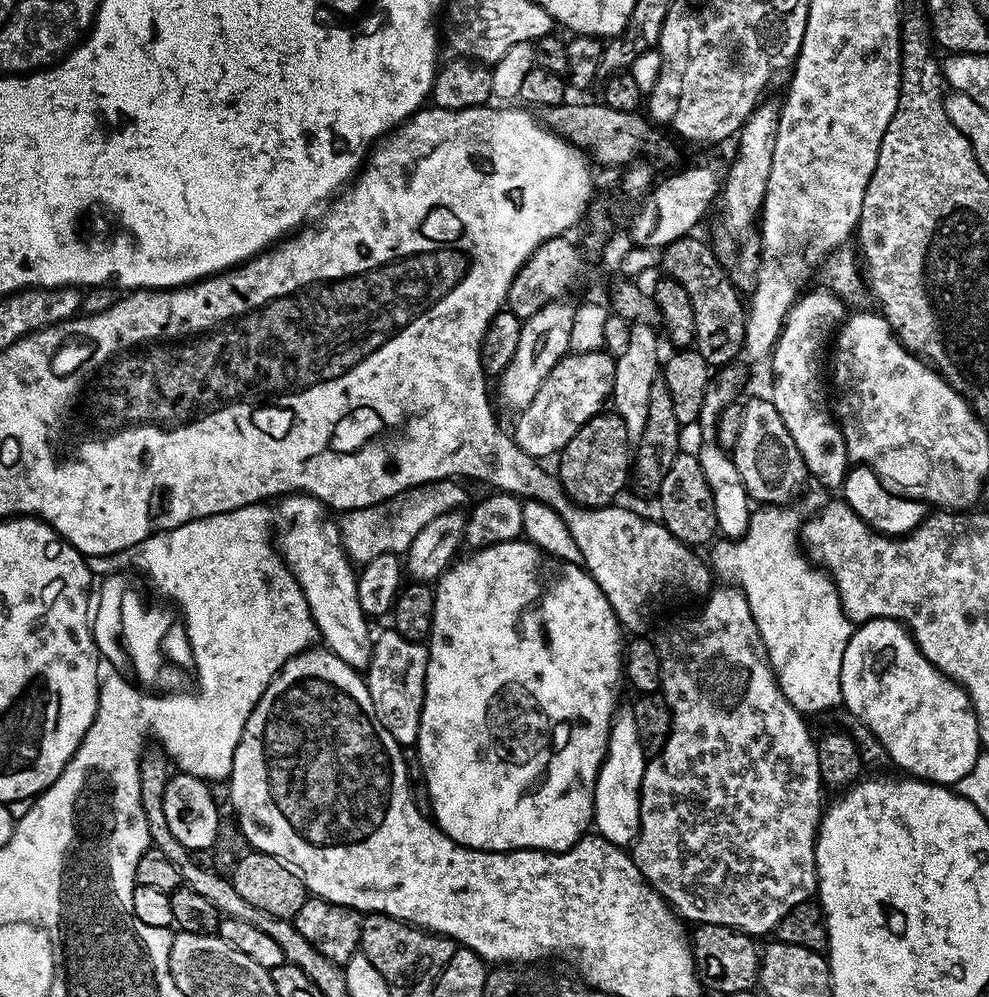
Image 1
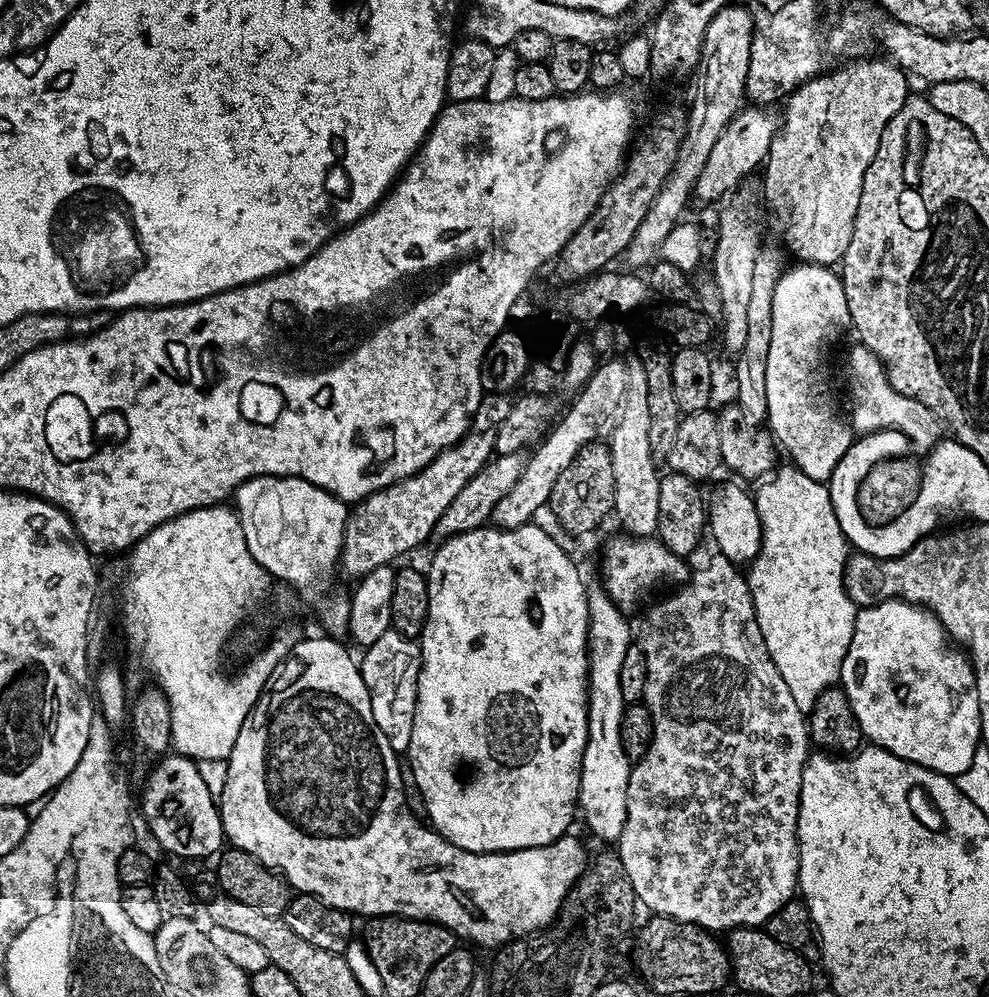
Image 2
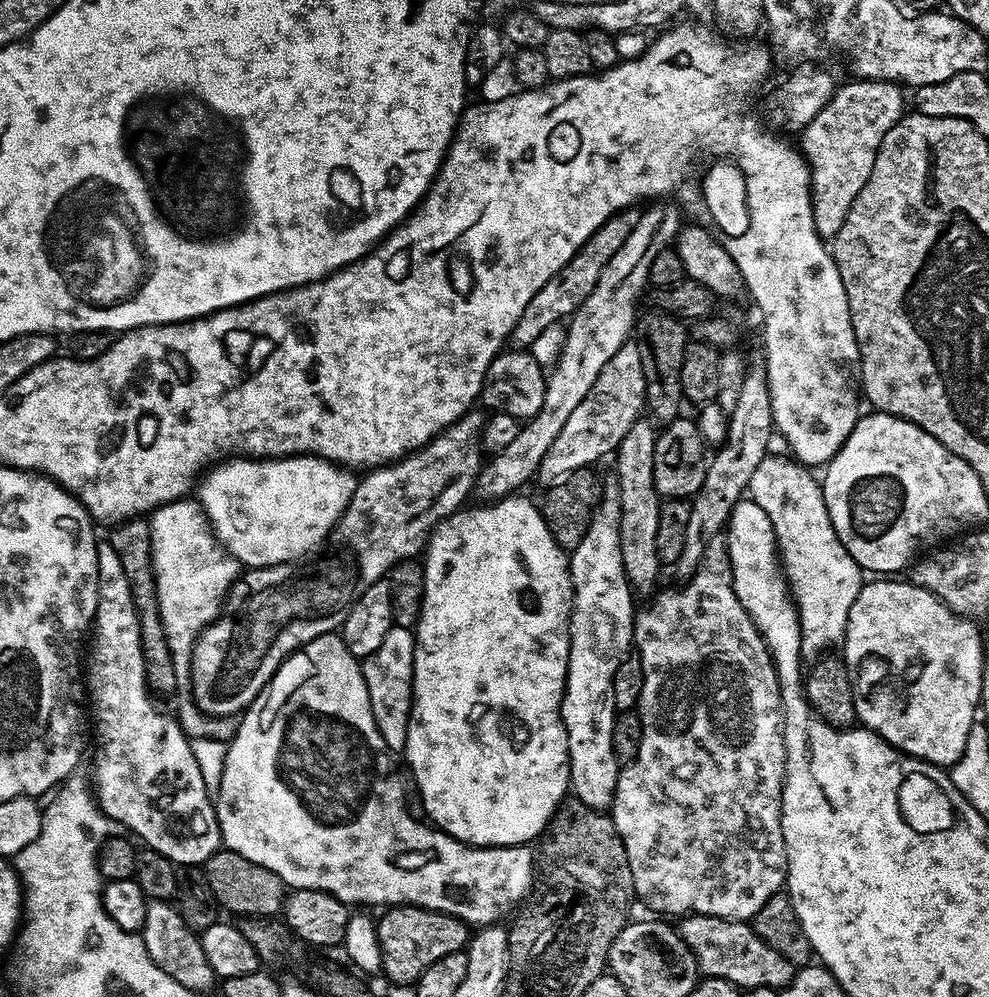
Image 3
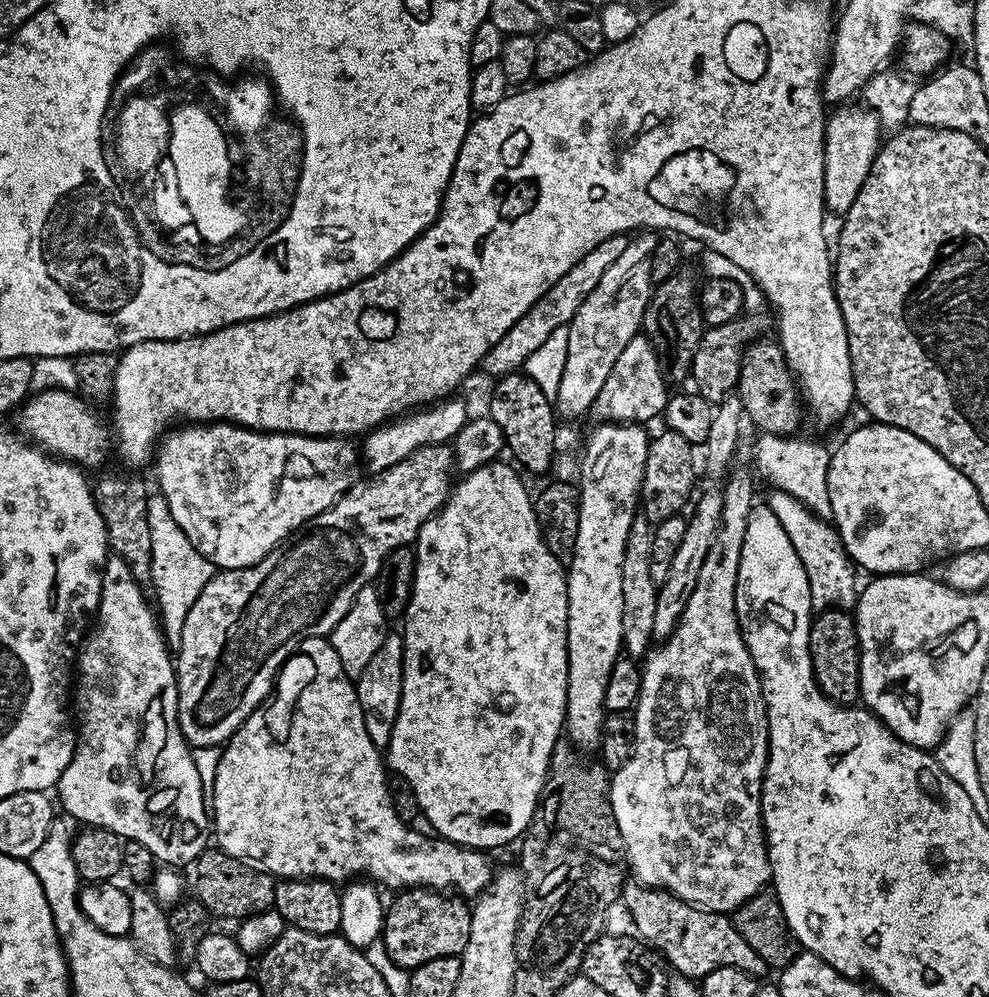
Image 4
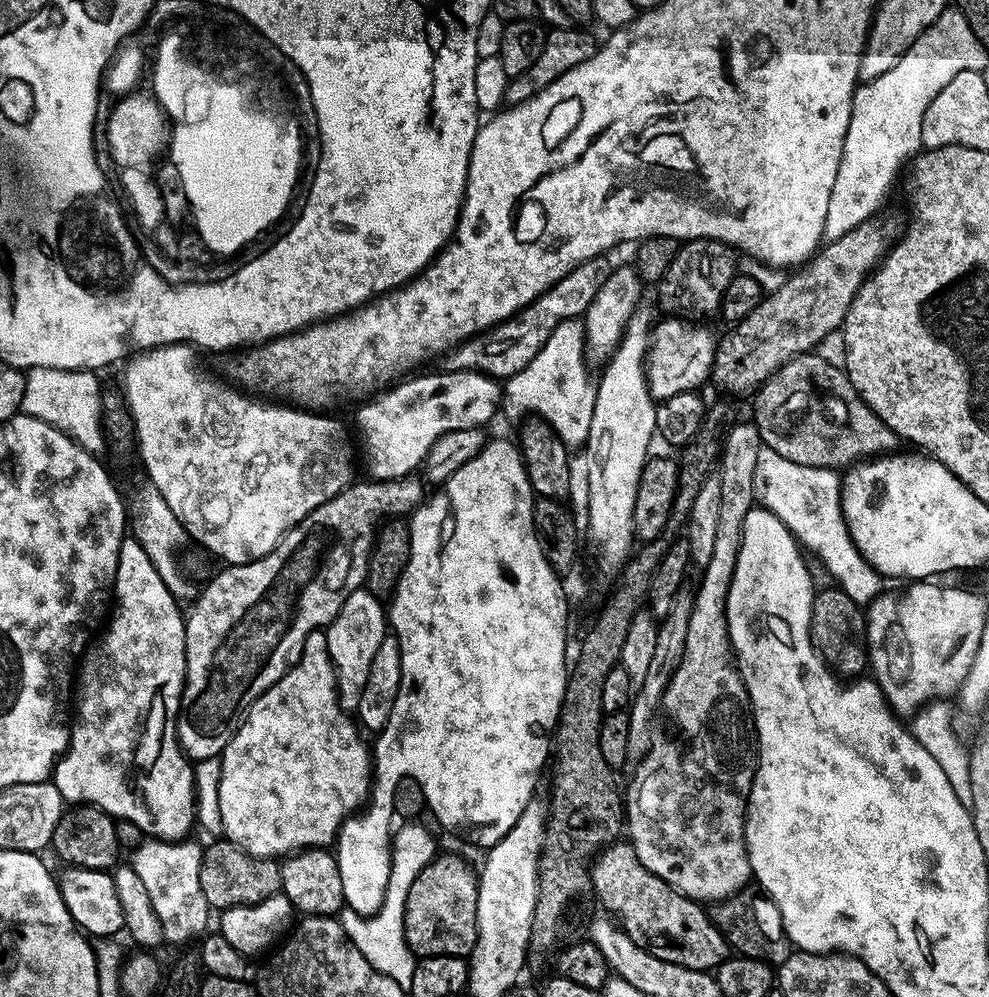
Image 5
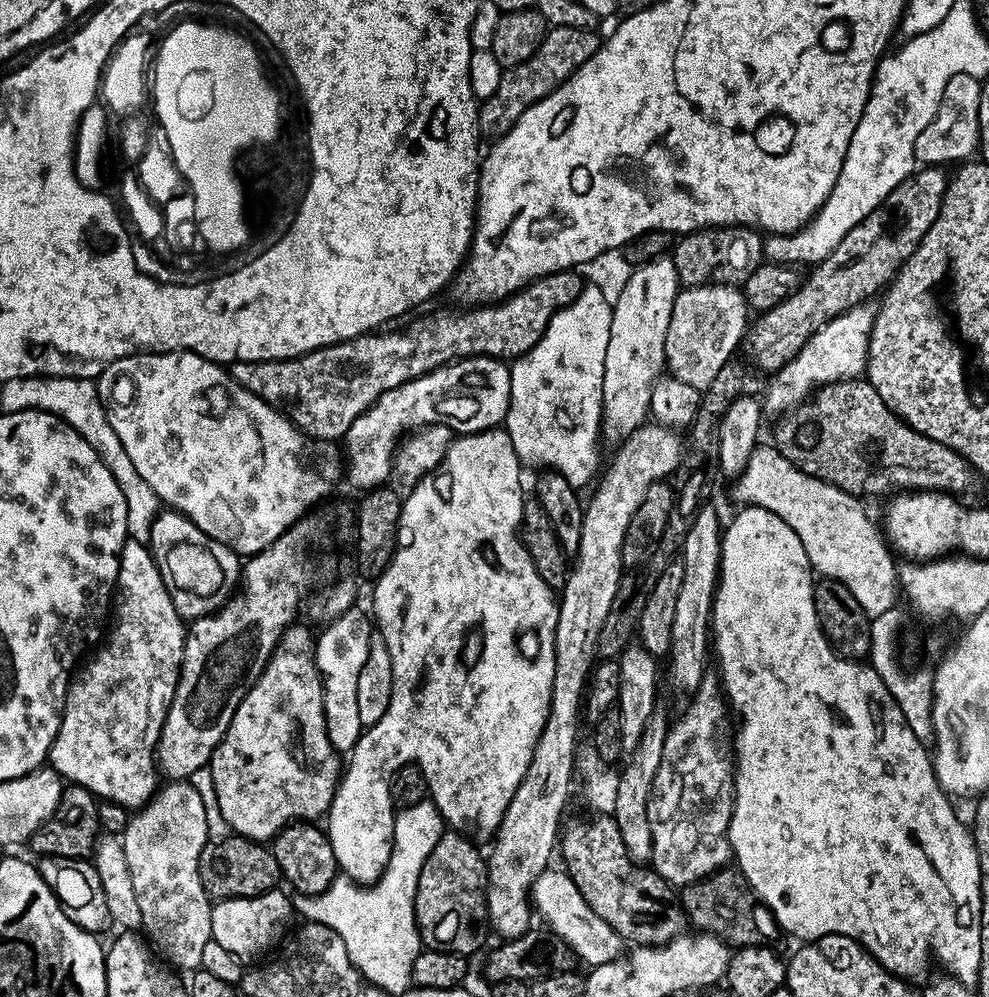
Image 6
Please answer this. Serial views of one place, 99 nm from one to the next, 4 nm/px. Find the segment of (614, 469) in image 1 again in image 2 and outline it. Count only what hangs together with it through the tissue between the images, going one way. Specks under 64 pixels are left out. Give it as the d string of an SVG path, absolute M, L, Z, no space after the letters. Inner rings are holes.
M593 442L582 446L582 450L574 454L574 462L570 462L570 466L558 474L558 482L554 482L547 505L554 510L562 530L577 538L594 531L607 516L613 515L614 462L610 458L607 443Z

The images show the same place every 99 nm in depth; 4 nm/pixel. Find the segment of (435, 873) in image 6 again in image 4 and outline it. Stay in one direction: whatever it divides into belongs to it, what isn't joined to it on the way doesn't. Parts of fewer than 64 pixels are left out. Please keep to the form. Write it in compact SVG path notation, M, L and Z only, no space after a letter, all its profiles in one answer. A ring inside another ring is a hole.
M405 888L393 904L387 905L384 914L384 931L382 941L390 958L399 969L411 970L422 966L422 962L431 962L434 958L447 956L463 956L466 942L470 942L471 907L459 895L449 894L435 888Z

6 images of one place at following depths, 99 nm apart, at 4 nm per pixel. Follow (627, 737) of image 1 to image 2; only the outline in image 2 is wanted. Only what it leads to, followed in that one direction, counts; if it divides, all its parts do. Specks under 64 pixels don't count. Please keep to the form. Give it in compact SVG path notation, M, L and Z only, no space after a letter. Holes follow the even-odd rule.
M589 583L588 590L588 741L580 763L580 799L578 812L588 823L588 828L600 840L619 841L626 826L626 788L630 782L633 761L629 760L620 727L624 717L625 702L618 683L618 670L626 658L626 650L634 643L634 628L628 625L629 617L608 597L603 583Z

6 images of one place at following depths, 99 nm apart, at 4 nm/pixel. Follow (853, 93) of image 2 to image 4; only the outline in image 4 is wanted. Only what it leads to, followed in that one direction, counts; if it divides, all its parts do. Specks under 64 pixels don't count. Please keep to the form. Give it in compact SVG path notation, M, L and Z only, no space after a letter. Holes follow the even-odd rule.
M858 104L839 107L833 117L832 115L825 121L824 128L824 206L829 213L837 212L843 214L854 206L854 198L858 198L858 190L862 190L862 182L865 181L866 174L869 173L870 166L879 152L882 143L882 125L880 118L872 109Z

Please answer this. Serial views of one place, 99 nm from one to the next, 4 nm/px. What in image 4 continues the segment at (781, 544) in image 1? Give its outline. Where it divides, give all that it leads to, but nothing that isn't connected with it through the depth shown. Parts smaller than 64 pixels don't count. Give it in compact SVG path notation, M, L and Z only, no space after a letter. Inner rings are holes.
M779 490L769 491L766 507L775 514L778 522L782 522L782 530L786 530L786 534L790 534L790 542L794 546L794 550L798 550L798 558L802 562L802 566L808 575L808 581L812 587L812 607L816 610L825 608L843 608L851 609L855 605L858 595L858 583L856 584L856 572L848 552L844 548L844 543L840 540L840 533L827 519L815 516L802 502L798 502L790 494Z

